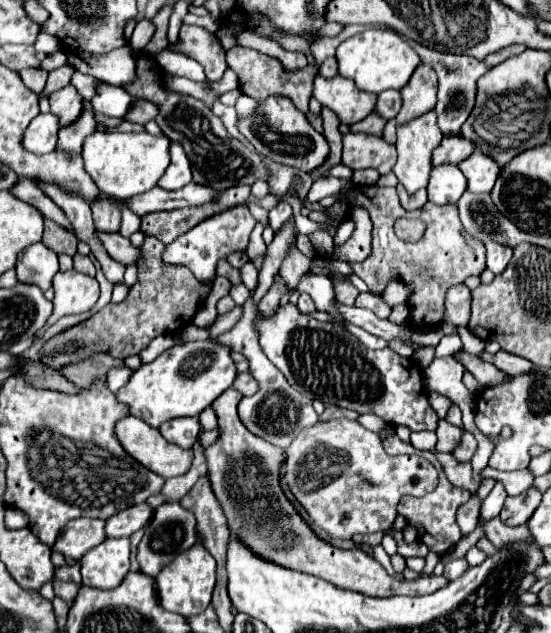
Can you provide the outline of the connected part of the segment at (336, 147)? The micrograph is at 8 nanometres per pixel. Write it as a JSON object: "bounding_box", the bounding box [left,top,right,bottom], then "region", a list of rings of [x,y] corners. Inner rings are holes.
{"bounding_box":[310,107,342,179],"region":[[[324,107],[322,119],[324,119],[324,137],[326,137],[326,141],[328,141],[328,145],[330,145],[330,155],[328,155],[328,159],[324,161],[322,167],[318,167],[318,169],[314,169],[314,171],[310,173],[312,179],[322,179],[322,177],[326,177],[332,167],[340,165],[340,157],[342,157],[342,135],[340,135],[340,131],[338,131],[338,125],[340,125],[338,117],[336,117],[330,109]]]}

